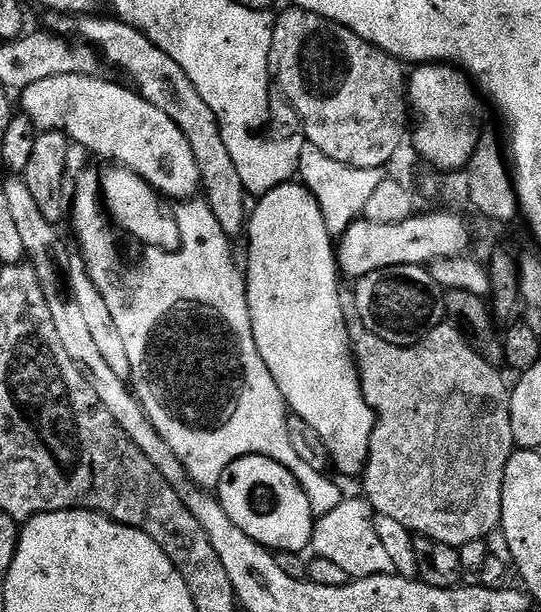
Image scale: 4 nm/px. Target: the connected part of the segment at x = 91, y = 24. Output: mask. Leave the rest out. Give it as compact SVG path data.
M84 17L79 20L80 31L84 34L83 42L99 49L102 55L104 50L103 58L108 58L118 70L125 71L132 78L131 86L139 91L142 98L150 101L150 105L158 105L158 109L162 109L162 113L166 113L166 117L170 117L170 121L174 121L174 125L178 125L186 133L190 149L198 161L206 202L214 217L218 217L222 233L226 233L233 241L239 240L239 235L241 238L248 226L250 199L244 190L238 169L234 169L234 157L230 157L230 149L226 149L222 141L222 129L212 104L202 101L202 93L194 89L194 81L186 77L182 65L178 65L174 57L162 53L162 49L151 43L137 27L131 27L119 17L94 18Z

